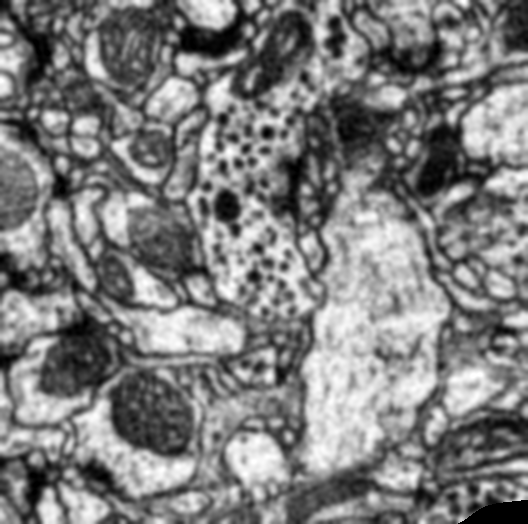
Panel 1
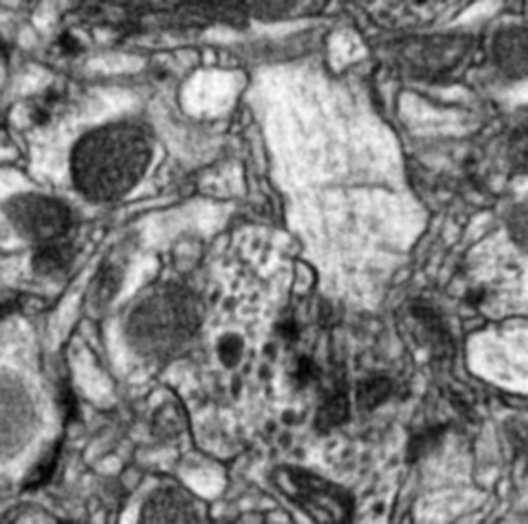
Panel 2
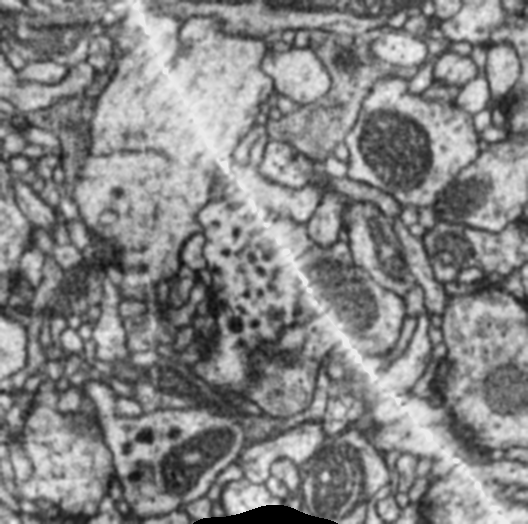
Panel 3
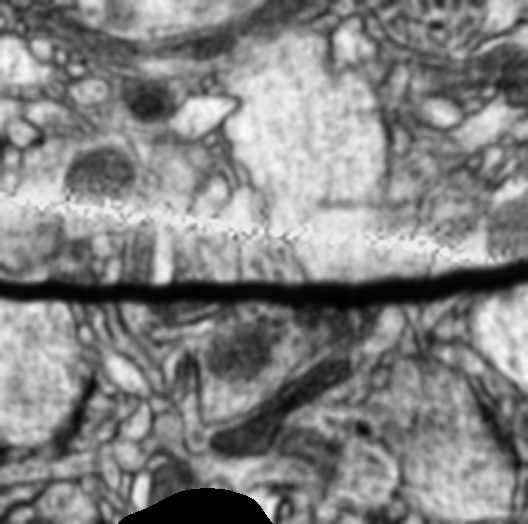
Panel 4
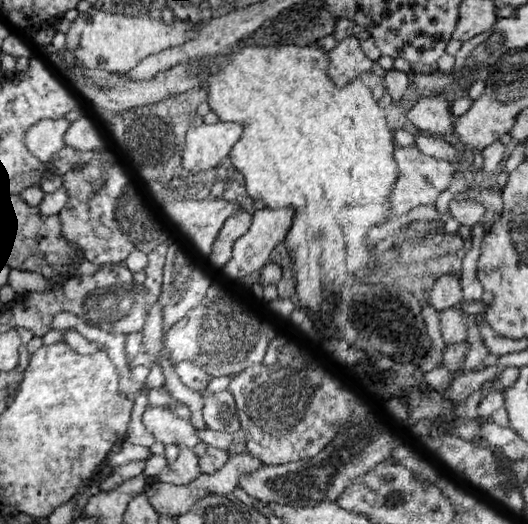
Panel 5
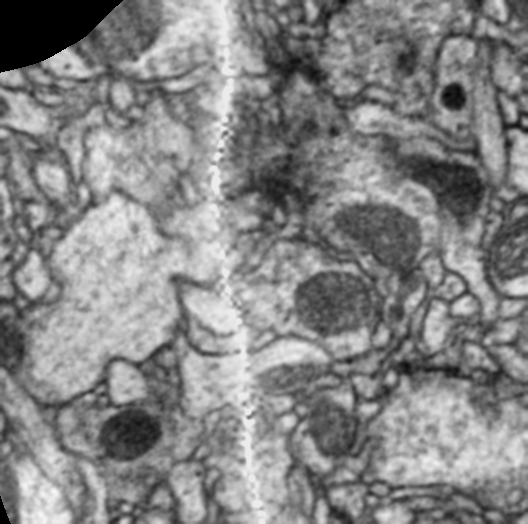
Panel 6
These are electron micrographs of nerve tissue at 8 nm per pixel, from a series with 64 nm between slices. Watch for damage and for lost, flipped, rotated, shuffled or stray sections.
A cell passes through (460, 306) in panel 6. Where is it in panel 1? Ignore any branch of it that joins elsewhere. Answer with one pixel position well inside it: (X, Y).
(88, 123)

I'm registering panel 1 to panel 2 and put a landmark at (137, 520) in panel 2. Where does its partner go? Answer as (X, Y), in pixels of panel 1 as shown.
(104, 66)

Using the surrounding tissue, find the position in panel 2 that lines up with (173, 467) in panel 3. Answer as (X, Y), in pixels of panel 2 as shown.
(341, 505)

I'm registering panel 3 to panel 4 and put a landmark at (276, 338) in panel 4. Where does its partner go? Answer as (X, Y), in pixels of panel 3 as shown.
(240, 343)

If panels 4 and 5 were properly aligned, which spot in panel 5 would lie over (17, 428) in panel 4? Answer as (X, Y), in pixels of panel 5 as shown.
(32, 492)

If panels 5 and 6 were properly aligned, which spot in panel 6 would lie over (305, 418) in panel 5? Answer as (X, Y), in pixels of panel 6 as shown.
(395, 210)

